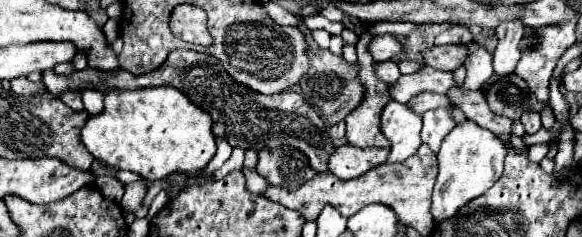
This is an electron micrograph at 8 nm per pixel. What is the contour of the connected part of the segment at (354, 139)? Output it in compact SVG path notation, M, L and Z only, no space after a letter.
M365 32L359 36L359 41L356 45L358 62L361 64L361 74L359 74L359 78L361 78L361 82L365 82L367 94L365 94L365 102L361 102L361 106L359 106L357 110L353 110L353 114L349 114L349 116L345 118L345 122L347 122L347 134L345 134L345 136L347 136L349 144L359 146L359 148L369 148L369 146L389 148L389 140L381 134L379 118L381 118L381 112L383 112L385 104L391 100L391 96L389 96L389 84L383 82L383 80L379 80L379 78L375 76L375 70L373 70L373 58L367 50L367 46L372 38L373 35L369 32Z

